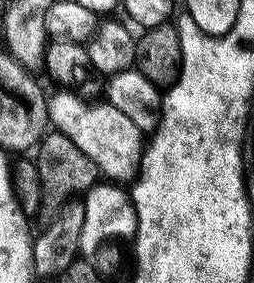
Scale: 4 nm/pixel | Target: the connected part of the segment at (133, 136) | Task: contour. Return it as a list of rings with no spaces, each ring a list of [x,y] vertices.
[[[69,89],[55,92],[48,99],[53,130],[68,137],[68,141],[72,141],[72,145],[76,145],[76,149],[80,149],[80,153],[84,153],[84,157],[88,157],[88,161],[92,161],[107,180],[118,185],[129,184],[142,166],[144,132],[110,102],[101,101],[86,107],[85,101],[80,99],[82,97]]]

